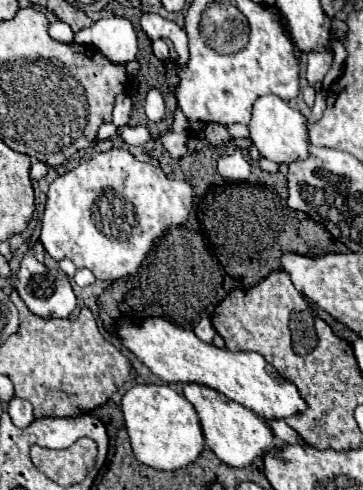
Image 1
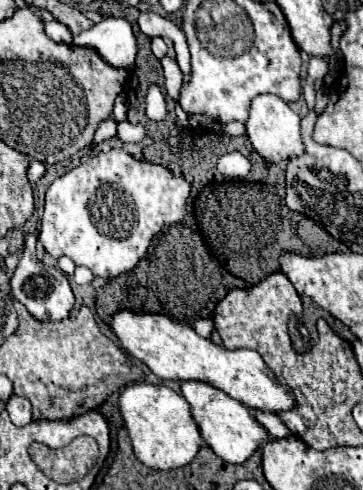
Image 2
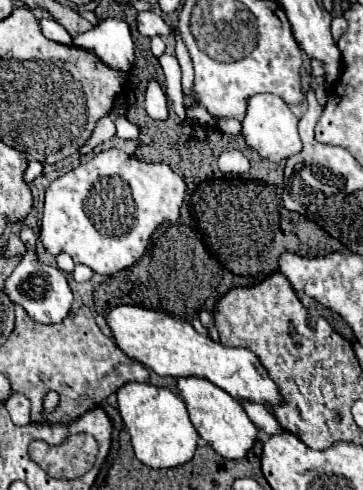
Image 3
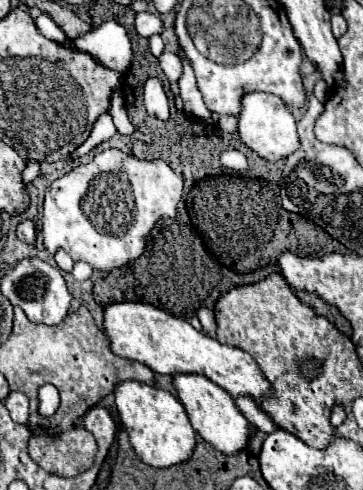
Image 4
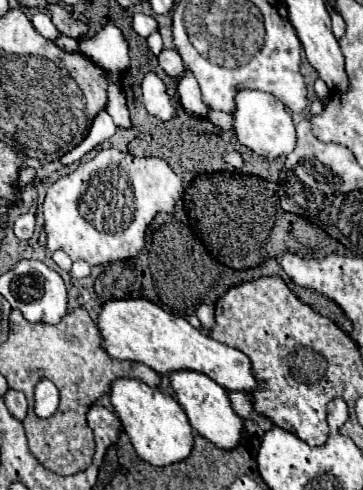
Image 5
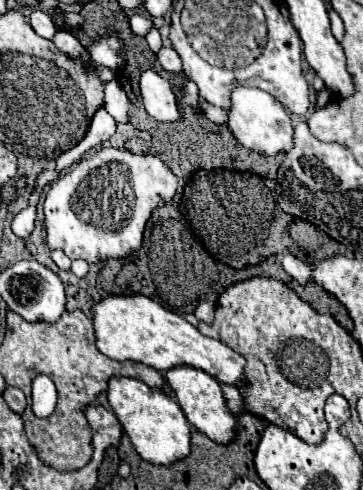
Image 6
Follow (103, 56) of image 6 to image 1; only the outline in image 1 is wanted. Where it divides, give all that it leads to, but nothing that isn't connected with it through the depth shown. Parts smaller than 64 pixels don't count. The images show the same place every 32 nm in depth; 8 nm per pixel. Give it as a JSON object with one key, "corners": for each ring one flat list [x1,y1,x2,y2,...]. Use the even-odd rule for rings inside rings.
{"corners":[[104,16,74,36,76,44,98,48,112,64,126,66,136,56,136,34,126,18]]}

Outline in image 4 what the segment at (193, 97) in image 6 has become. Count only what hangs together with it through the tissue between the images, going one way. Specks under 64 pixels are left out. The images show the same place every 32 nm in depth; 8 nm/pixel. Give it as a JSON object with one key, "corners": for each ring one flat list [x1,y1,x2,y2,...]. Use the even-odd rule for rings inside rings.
{"corners":[[180,50,178,56,182,58,182,64,184,64,184,72,182,72,182,78,180,78,180,96,184,100,184,112,196,120,202,120,206,124,212,124,210,120,210,110,206,108,206,104,202,102,202,94,196,86,196,78,194,78,194,72,188,64,188,60,184,58,184,52]]}

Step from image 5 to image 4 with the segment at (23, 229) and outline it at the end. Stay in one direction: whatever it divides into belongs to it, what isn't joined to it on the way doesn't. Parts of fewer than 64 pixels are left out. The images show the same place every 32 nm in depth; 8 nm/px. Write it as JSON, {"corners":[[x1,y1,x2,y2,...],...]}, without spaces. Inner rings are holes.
{"corners":[[22,218,16,226,16,236,20,238,36,238,36,228,34,228,34,220,30,218]]}

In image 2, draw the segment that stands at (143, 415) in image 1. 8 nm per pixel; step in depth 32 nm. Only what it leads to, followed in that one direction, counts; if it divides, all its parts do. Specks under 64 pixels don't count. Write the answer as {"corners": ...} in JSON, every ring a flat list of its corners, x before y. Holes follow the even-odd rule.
{"corners":[[134,382,120,392,120,412,132,440,136,458,156,470,172,470,188,464,202,446,202,436,190,416,188,402,166,386]]}

